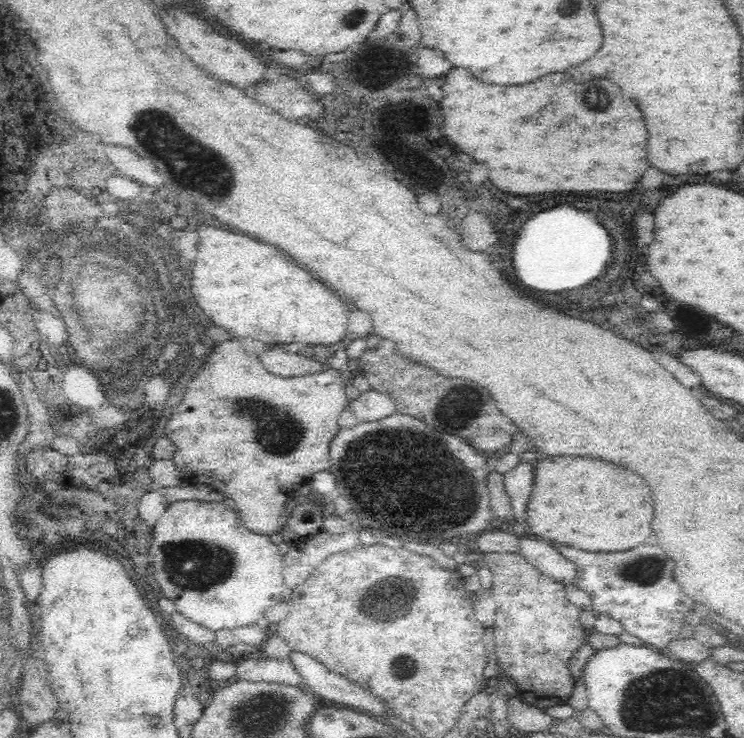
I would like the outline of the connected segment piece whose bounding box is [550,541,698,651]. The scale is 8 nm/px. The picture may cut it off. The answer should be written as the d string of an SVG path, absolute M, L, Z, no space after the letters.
M550 543L578 567L573 584L592 597L593 610L621 622L626 633L656 650L678 638L686 614L698 608L674 580L674 562L660 546L642 544L628 552L592 553Z

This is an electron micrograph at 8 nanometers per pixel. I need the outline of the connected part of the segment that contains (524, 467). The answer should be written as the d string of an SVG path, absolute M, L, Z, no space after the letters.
M520 464L503 474L504 487L512 502L513 514L522 521L534 488L535 464Z

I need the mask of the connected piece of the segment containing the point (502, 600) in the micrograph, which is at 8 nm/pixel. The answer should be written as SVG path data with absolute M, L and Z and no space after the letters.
M485 553L482 556L492 572L491 593L496 600L496 638L499 670L514 680L522 703L541 712L567 704L575 679L569 666L575 652L585 642L578 607L566 599L565 585L541 574L518 553Z

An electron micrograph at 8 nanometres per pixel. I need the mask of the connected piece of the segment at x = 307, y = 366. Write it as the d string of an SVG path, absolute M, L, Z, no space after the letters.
M272 348L260 353L264 368L272 374L284 378L299 377L303 374L318 373L325 369L325 363L314 358L307 358L298 353L290 354L284 348Z

